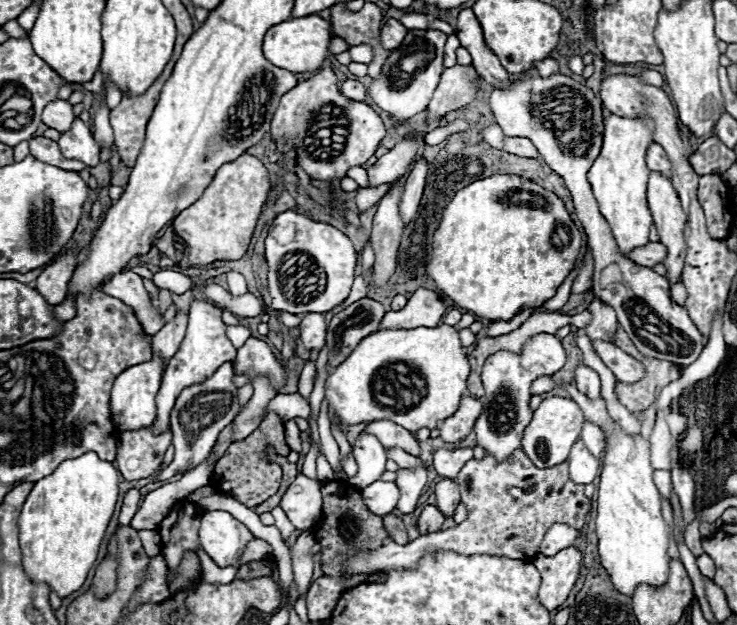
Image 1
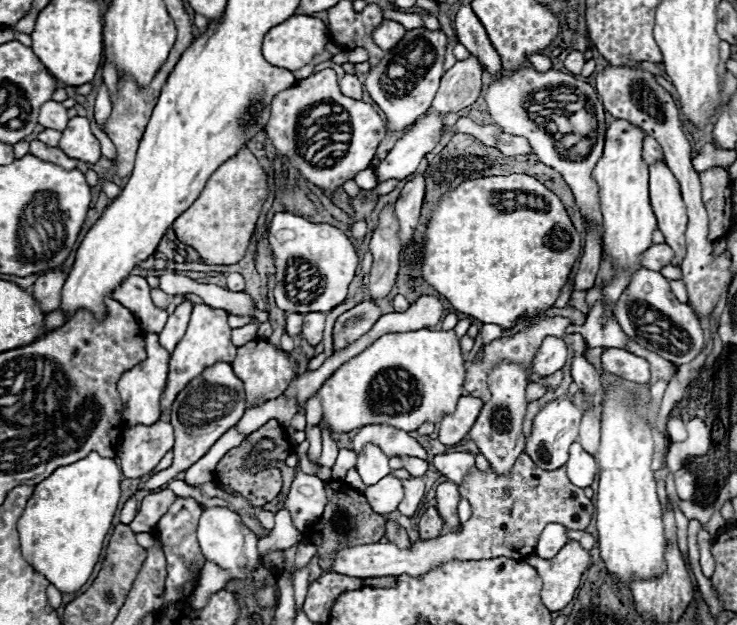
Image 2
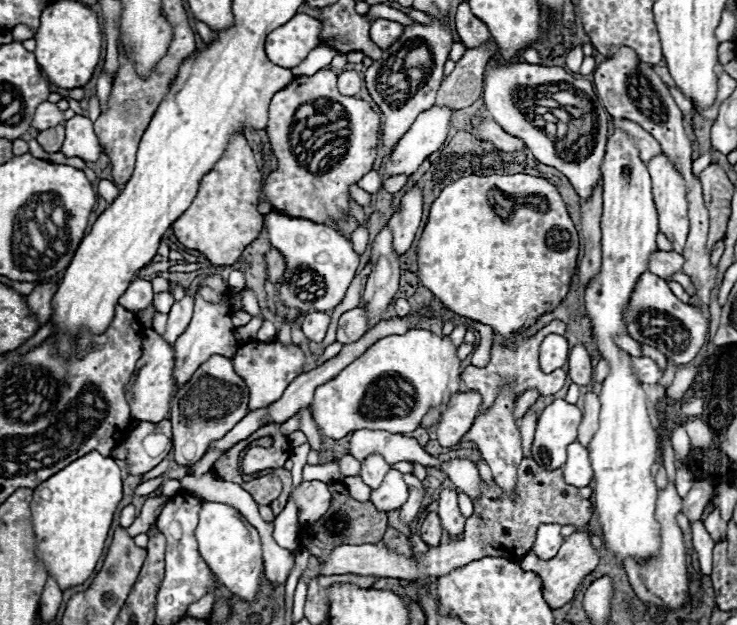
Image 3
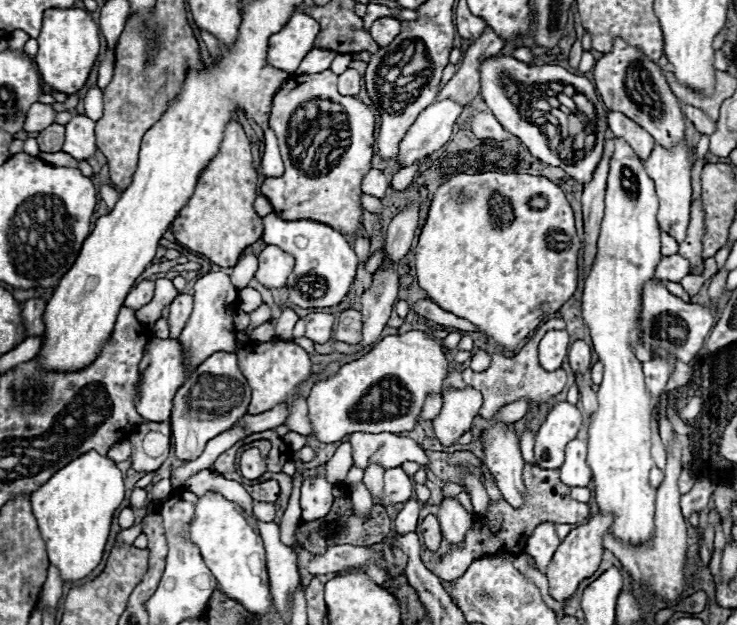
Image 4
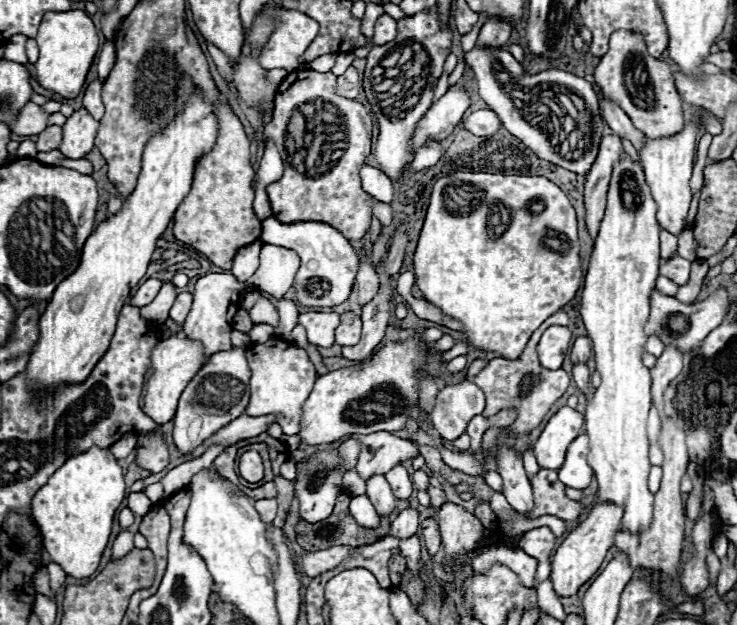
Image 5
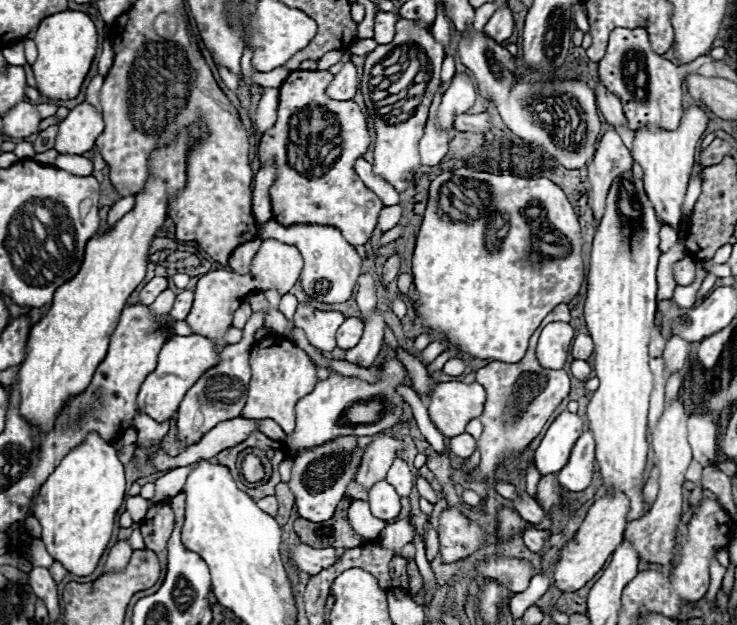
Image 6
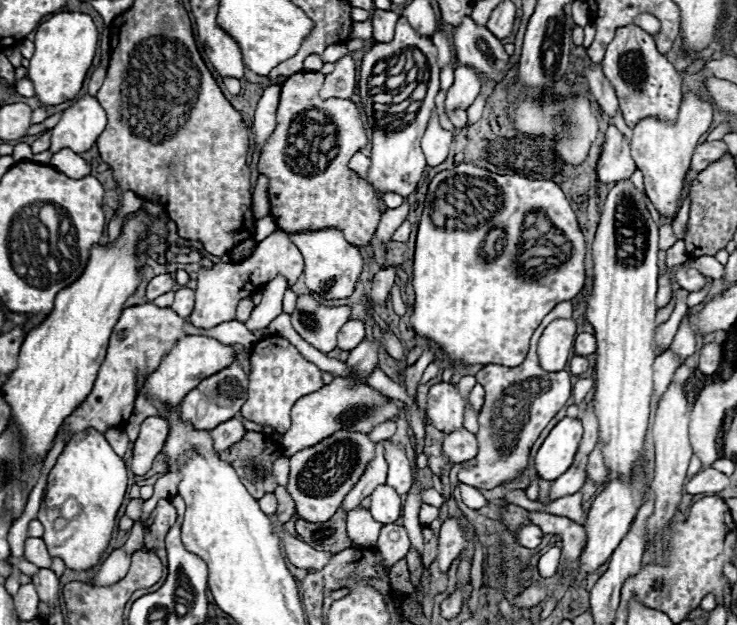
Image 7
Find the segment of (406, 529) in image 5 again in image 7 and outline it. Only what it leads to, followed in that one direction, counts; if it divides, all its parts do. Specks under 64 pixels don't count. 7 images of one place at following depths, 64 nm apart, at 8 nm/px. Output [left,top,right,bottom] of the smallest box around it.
[376,526,410,570]

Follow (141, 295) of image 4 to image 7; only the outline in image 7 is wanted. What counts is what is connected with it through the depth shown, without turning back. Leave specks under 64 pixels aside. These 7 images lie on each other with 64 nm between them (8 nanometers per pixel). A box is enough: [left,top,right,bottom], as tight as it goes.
[146,274,176,302]

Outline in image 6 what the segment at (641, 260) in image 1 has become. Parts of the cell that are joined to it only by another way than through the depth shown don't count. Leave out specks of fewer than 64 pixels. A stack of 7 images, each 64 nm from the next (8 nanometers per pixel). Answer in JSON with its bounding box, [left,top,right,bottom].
[674,258,696,286]

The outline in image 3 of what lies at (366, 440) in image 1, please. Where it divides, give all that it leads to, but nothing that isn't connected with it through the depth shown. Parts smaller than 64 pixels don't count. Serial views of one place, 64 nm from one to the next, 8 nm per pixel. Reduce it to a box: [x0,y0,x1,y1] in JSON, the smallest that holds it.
[360,456,390,490]

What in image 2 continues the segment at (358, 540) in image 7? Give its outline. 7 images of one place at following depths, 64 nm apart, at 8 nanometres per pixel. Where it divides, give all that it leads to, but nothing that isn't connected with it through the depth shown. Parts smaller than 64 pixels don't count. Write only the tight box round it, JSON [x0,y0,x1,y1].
[344,470,366,494]

